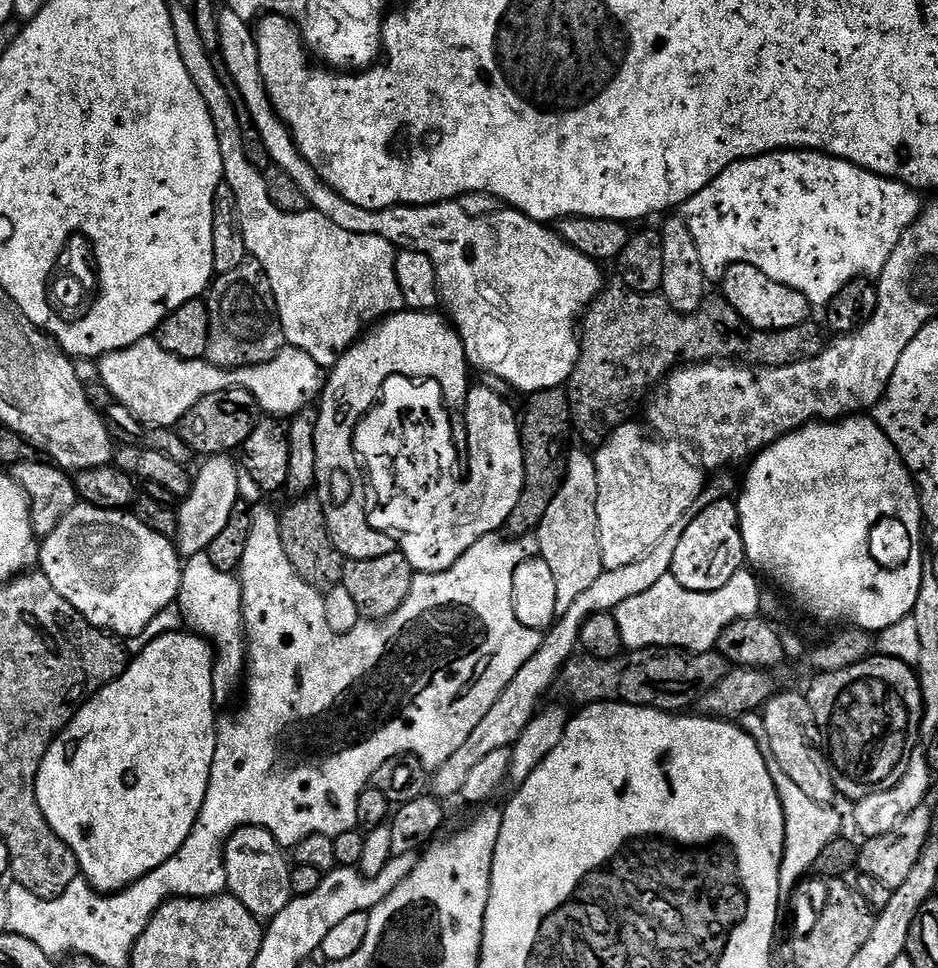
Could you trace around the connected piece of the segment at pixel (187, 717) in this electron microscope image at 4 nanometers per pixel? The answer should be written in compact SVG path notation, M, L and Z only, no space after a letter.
M187 630L154 637L149 645L139 649L131 657L128 667L118 679L101 688L99 692L95 692L93 696L89 696L80 705L71 722L59 732L52 745L46 750L46 758L42 758L42 766L38 770L36 779L38 806L42 806L42 814L50 830L54 830L54 834L58 834L58 838L62 838L62 842L66 842L66 846L74 850L80 863L80 876L101 894L120 892L141 880L146 874L158 870L162 862L174 858L174 854L182 850L186 838L190 838L190 830L194 830L194 822L202 810L202 802L206 802L206 790L210 786L210 770L214 766L216 749L218 705L214 694L213 659L211 643L203 636L197 636Z

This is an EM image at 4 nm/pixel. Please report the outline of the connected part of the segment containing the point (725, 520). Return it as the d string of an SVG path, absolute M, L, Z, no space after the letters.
M729 498L706 506L694 516L679 539L670 574L679 584L686 586L686 590L713 592L726 586L726 582L730 582L730 578L734 578L734 574L741 571L745 564L740 515L736 500Z

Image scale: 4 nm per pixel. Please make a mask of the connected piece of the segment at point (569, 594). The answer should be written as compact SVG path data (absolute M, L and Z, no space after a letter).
M569 451L568 472L558 494L554 494L554 502L550 502L546 509L546 518L542 518L540 527L534 533L540 543L539 559L544 560L554 574L557 613L570 610L570 606L574 606L574 598L581 596L604 573L596 513L598 470L595 455L588 452Z

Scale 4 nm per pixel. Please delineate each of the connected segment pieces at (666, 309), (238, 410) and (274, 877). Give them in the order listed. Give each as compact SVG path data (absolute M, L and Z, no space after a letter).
M619 278L613 280L613 284L611 281L588 305L588 310L582 317L582 323L578 328L580 357L566 385L575 435L577 437L580 435L586 443L593 446L603 444L615 428L621 428L629 423L631 416L628 415L639 406L640 399L642 404L645 397L667 377L669 372L681 366L705 362L743 362L754 368L781 368L820 356L826 347L825 329L821 325L820 329L816 322L790 326L790 330L773 332L758 330L747 324L738 314L738 310L734 310L734 306L730 306L730 302L722 298L716 300L705 298L697 312L684 316L673 310L664 295L635 292L627 288L623 280Z
M227 388L218 394L206 394L206 398L198 402L198 406L190 406L190 410L180 419L178 431L180 439L186 442L186 446L192 449L197 457L222 456L243 449L246 438L254 434L254 426L258 426L261 418L260 404L254 398L254 394L250 394L244 388Z
M239 828L224 847L224 865L228 879L227 891L236 896L238 902L242 902L242 906L246 906L246 910L250 910L250 914L254 914L261 922L272 921L276 915L282 913L282 910L293 898L290 890L292 868L290 860L288 864L288 860L284 856L287 856L285 849L281 848L280 843L264 828Z

